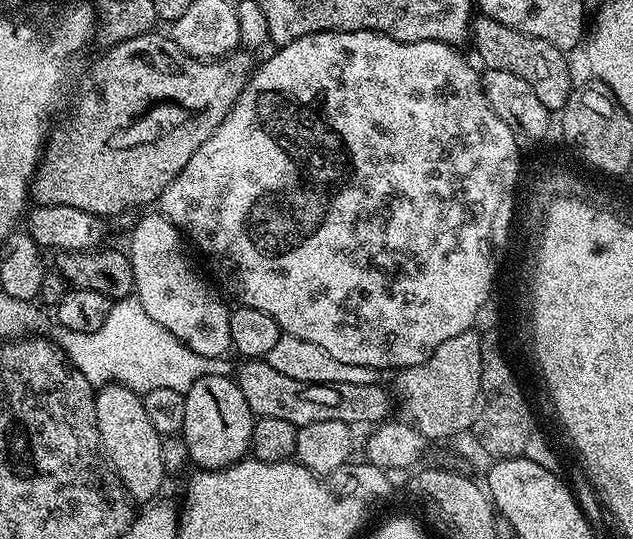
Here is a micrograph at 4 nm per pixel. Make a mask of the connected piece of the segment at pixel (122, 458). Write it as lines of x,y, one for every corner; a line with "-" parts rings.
109,384
99,387
94,425
99,441
108,449
107,461
116,471
128,497
140,504
153,501
163,491
160,489
164,486
166,471
162,464
161,435
150,424
143,397
129,386

